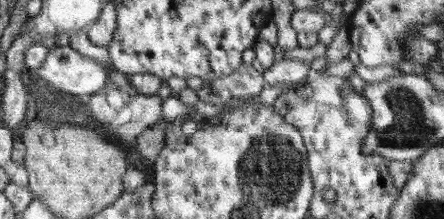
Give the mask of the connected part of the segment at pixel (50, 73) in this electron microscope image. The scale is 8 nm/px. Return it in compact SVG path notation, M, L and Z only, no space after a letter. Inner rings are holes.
M68 45L51 50L33 76L65 95L86 98L105 87L109 73Z

